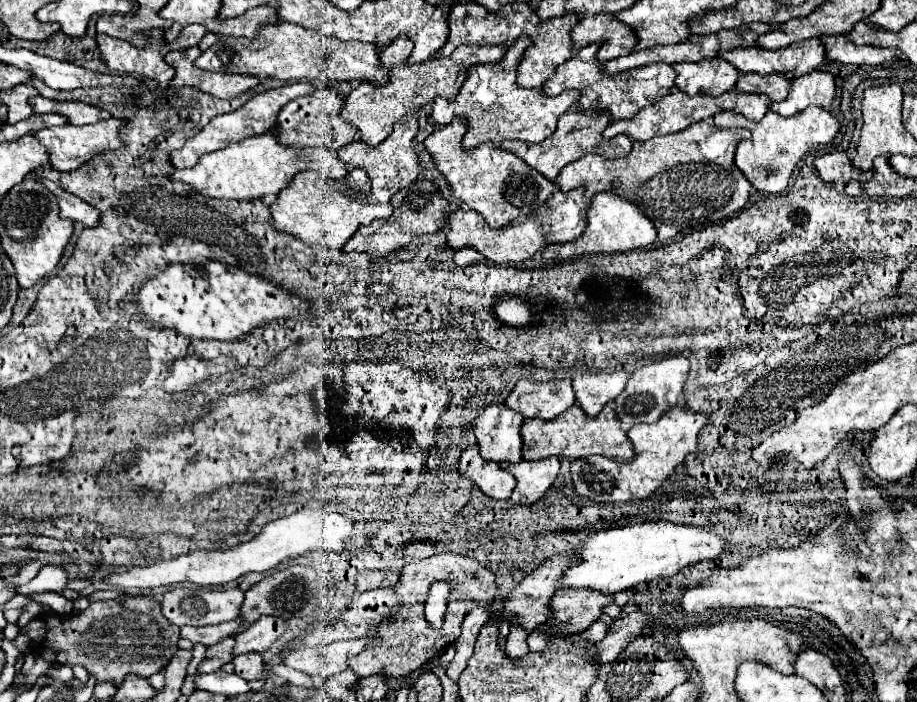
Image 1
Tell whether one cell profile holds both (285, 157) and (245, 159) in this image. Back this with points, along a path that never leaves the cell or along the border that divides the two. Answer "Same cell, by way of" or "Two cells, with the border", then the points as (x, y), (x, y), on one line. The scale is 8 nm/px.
Same cell, by way of (265, 167)

